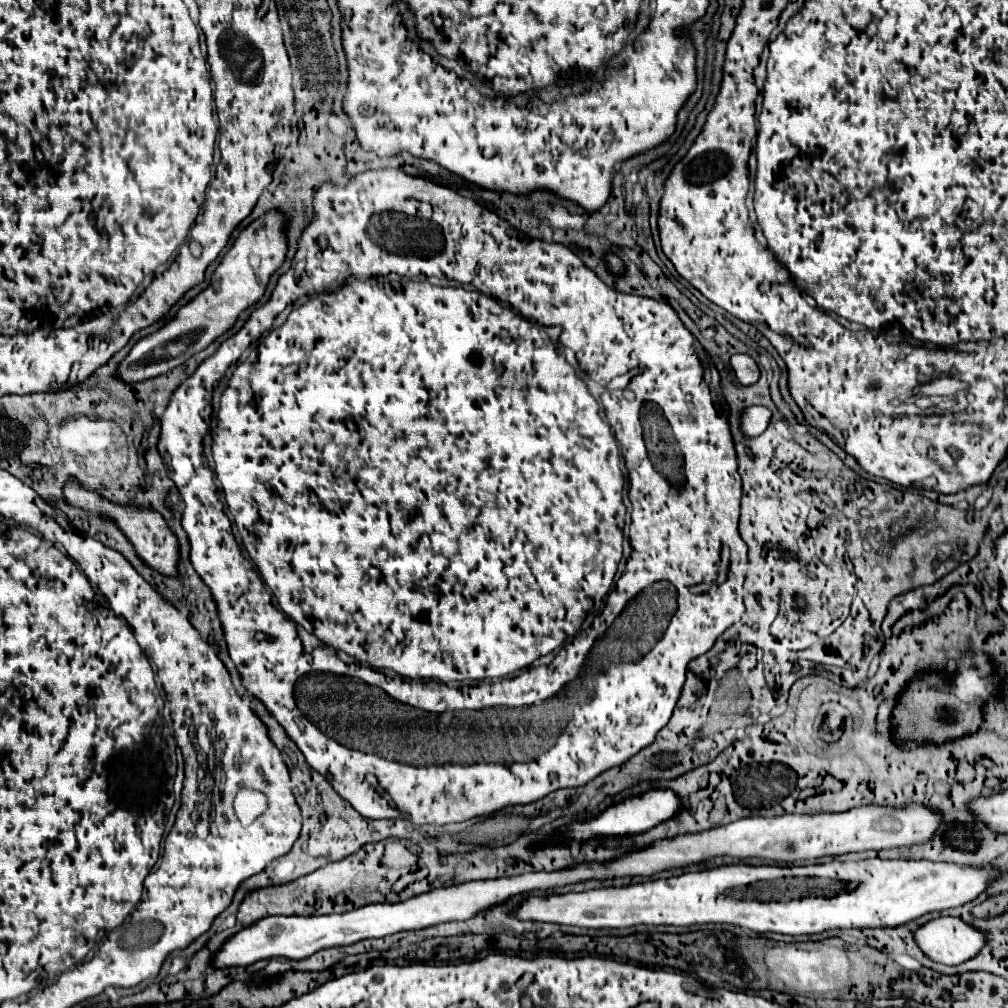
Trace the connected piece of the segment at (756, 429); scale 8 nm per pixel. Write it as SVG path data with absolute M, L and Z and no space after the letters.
M751 406L751 408L743 408L739 422L741 422L741 432L745 438L755 438L759 436L771 418L771 410L765 406Z

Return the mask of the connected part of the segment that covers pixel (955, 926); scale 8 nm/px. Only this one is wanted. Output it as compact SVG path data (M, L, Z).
M939 916L913 932L919 950L933 962L957 966L975 958L987 944L985 932L955 916Z

